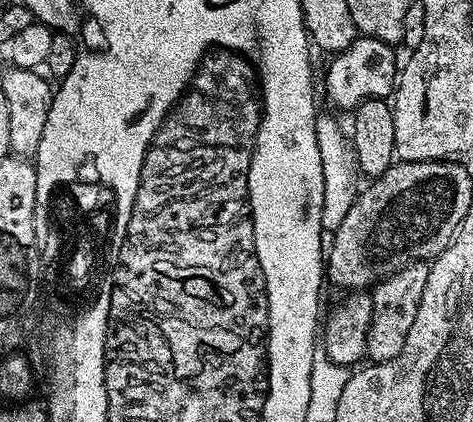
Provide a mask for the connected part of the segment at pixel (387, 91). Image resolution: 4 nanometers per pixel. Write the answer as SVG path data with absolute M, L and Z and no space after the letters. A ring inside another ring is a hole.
M355 37L343 53L333 54L326 69L326 93L338 109L352 111L362 101L373 97L389 98L396 88L400 61L394 58L395 50L375 37Z

